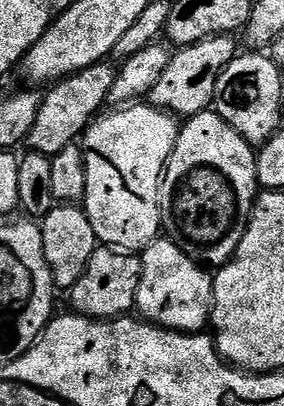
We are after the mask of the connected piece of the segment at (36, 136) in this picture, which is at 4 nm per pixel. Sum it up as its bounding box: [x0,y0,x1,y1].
[27,61,116,156]

